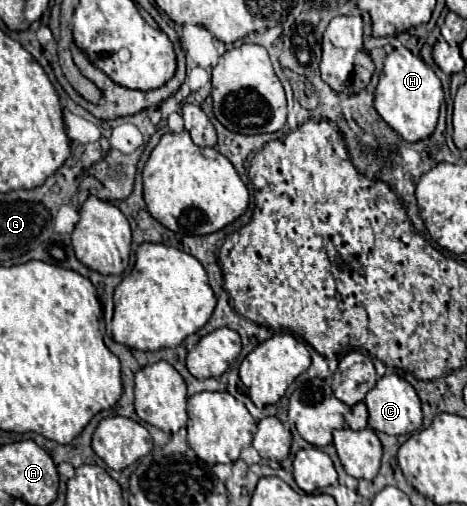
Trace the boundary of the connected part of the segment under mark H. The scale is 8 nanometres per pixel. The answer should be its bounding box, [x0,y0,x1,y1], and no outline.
[375,46,441,142]

